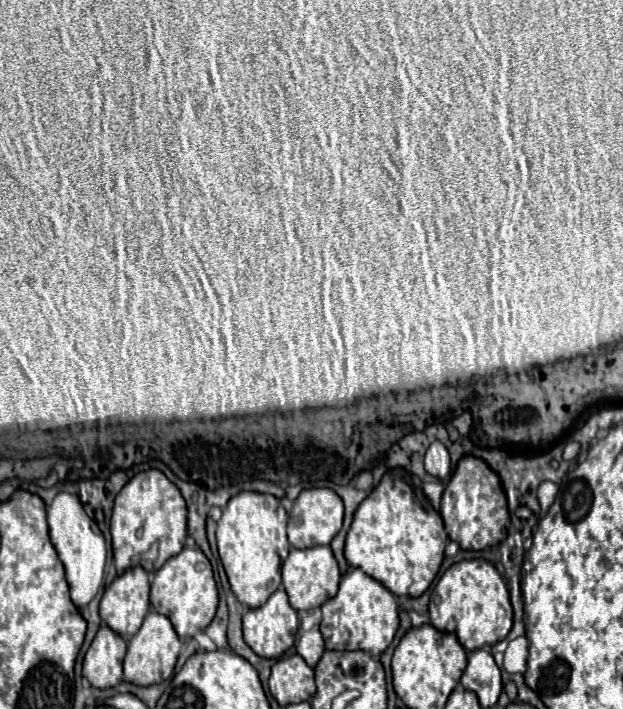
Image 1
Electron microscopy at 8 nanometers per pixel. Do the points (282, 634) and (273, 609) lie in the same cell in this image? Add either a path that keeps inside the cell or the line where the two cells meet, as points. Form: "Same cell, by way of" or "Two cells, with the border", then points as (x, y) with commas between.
Same cell, by way of (266, 614)

